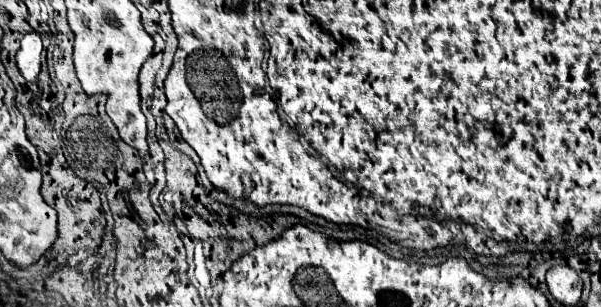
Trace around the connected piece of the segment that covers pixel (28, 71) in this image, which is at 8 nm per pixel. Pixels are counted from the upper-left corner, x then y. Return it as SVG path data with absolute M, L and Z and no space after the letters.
M27 33L21 39L21 47L17 51L17 67L27 81L37 81L41 69L41 37L37 33Z

